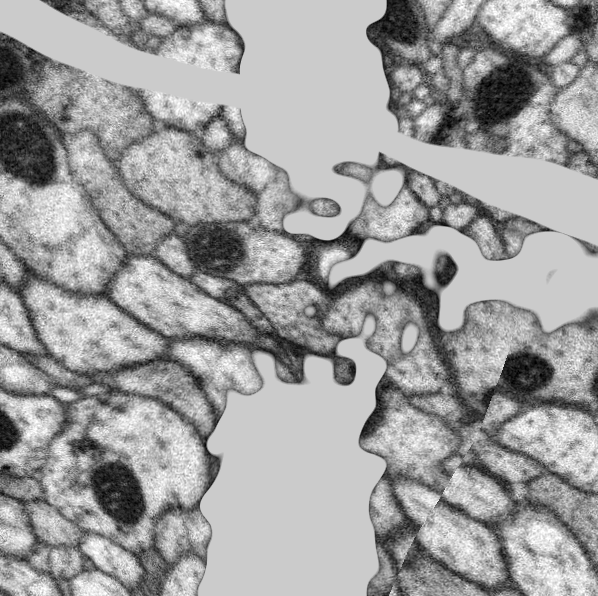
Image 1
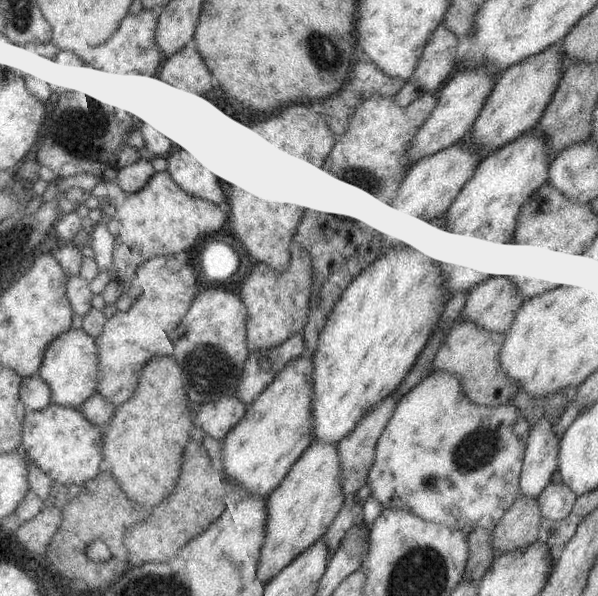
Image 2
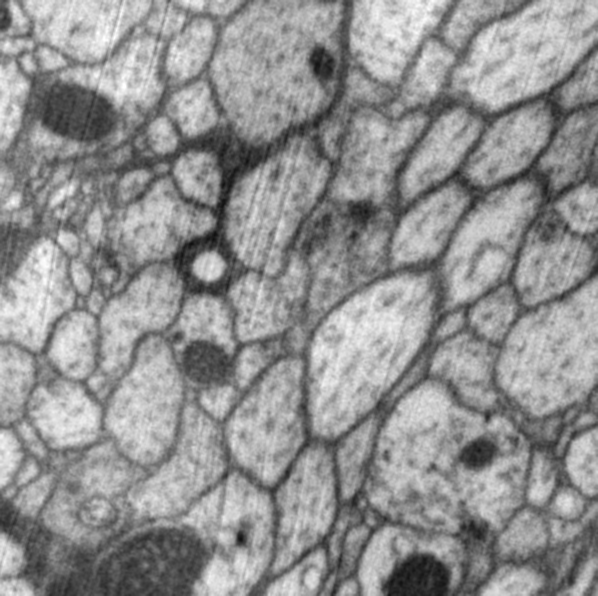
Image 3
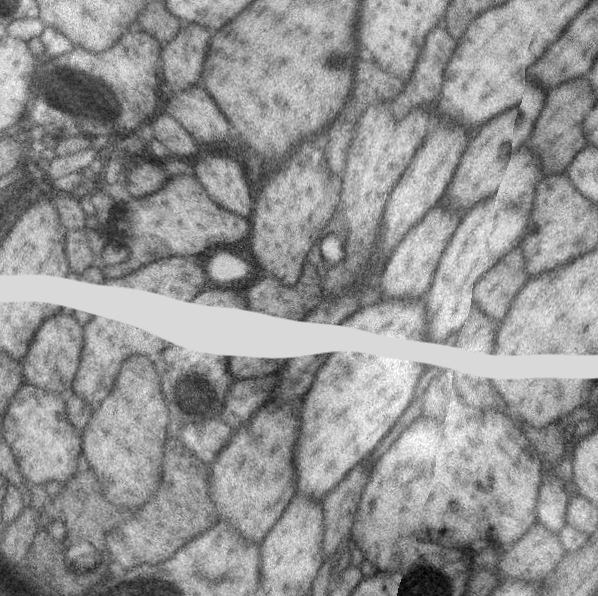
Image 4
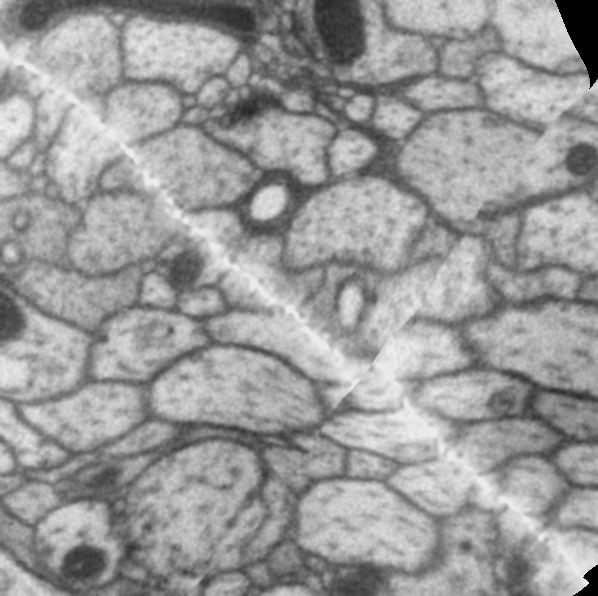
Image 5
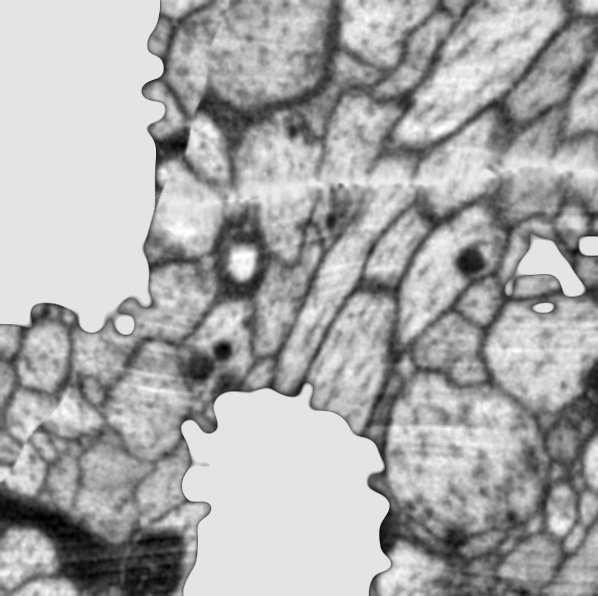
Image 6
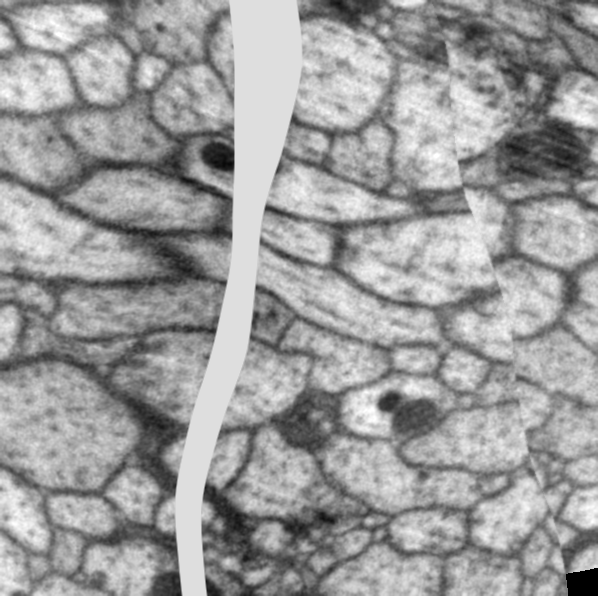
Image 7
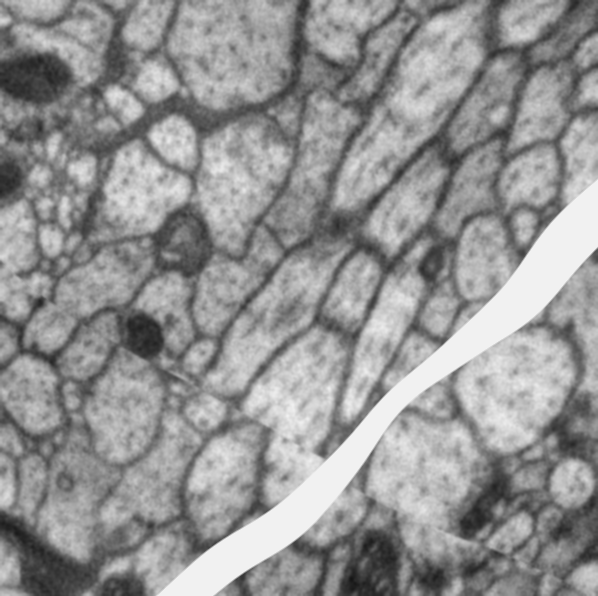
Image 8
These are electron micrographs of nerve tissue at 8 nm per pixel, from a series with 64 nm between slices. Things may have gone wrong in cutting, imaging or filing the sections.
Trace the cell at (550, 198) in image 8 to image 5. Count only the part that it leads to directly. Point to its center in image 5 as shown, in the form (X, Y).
(533, 482)

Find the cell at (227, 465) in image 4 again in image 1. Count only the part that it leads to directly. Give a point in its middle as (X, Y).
(172, 304)

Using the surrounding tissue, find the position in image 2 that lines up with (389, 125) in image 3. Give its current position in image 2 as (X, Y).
(391, 111)

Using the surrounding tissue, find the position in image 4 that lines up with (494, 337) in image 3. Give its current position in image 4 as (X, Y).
(503, 308)

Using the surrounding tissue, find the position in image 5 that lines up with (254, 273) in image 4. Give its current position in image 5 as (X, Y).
(280, 227)

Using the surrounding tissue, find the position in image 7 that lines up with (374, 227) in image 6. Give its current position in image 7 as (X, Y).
(266, 258)

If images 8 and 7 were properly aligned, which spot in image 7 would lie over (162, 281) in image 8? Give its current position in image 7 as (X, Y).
(353, 426)

